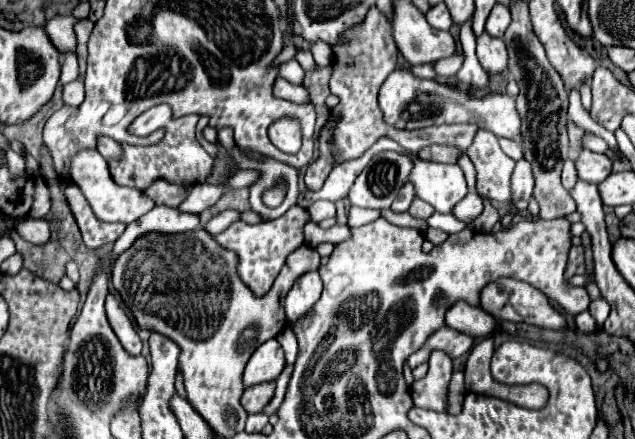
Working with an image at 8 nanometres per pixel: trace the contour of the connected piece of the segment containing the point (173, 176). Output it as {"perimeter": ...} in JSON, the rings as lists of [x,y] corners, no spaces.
{"perimeter":[[[190,114],[182,118],[172,118],[166,124],[166,134],[158,144],[152,146],[134,146],[134,144],[120,144],[122,146],[122,158],[108,160],[108,168],[112,174],[112,180],[120,186],[134,188],[138,192],[144,192],[152,182],[156,180],[168,180],[170,184],[202,184],[212,174],[214,158],[208,156],[208,152],[198,144],[194,130],[200,116]]]}

